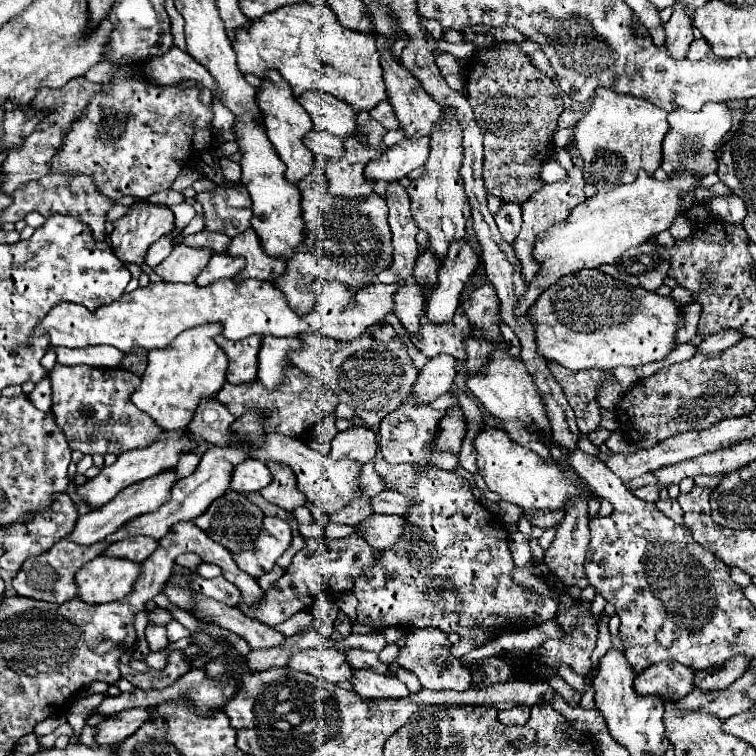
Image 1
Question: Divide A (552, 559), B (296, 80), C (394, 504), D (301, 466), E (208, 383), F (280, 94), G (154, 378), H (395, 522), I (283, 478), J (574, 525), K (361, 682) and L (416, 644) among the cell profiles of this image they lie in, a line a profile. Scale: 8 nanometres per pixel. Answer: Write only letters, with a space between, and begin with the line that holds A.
A J
B
C
D
E G
F
H
I
K
L

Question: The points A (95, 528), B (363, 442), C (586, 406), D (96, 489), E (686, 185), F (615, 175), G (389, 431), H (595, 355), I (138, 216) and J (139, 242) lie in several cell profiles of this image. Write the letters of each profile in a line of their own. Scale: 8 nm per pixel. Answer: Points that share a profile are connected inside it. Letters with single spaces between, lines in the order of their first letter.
A
B
C
D
E
F
G
H
I J

